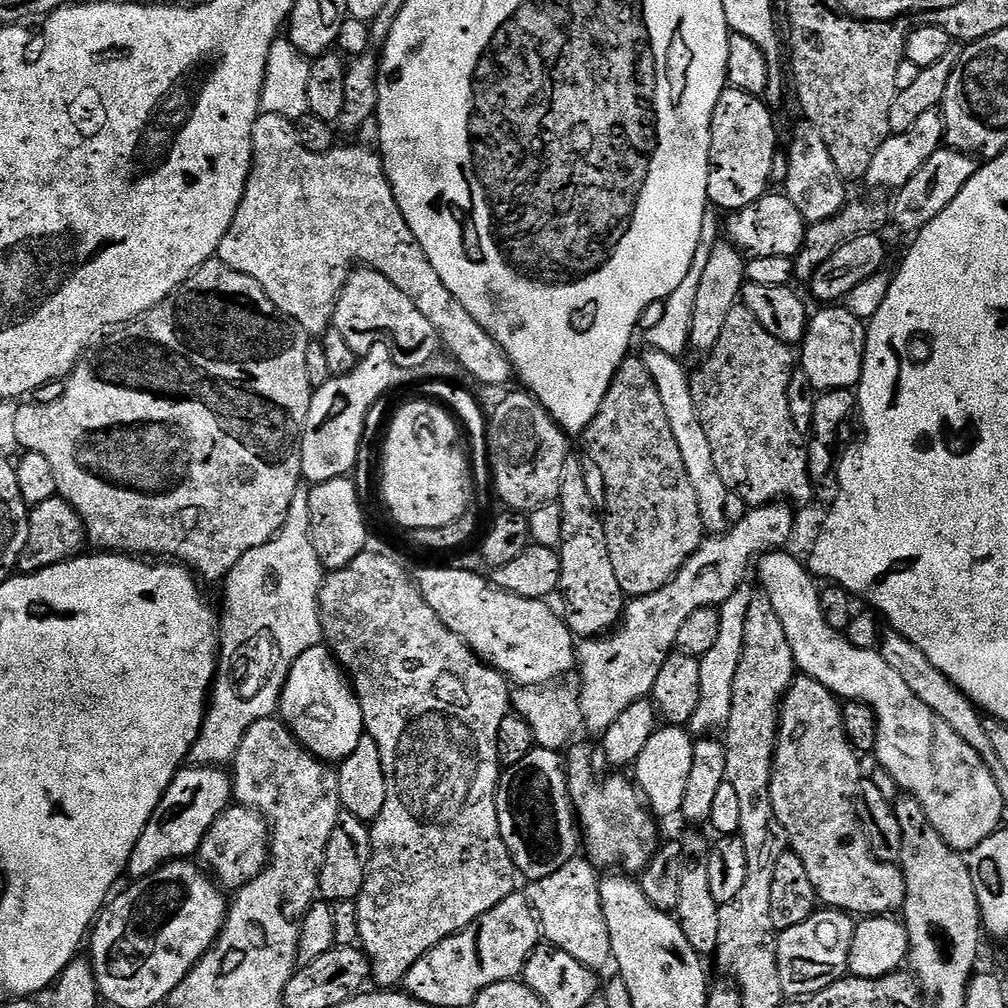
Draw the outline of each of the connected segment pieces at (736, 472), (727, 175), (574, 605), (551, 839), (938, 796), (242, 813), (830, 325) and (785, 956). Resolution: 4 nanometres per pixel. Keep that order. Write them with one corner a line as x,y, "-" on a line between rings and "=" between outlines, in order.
737,306
730,310
730,318
726,318
726,327
722,330
722,338
718,338
714,350
707,353
705,360
708,361
697,372
693,371
691,373
694,406
697,407
702,426
705,427
706,435
710,440
710,447
714,454
714,463
718,468
718,475
722,478
722,482
726,482
729,492
738,494
738,498
742,498
750,506
774,504
783,500
791,502
796,506
810,503
814,481
808,469
808,450
805,447
806,436
805,433
798,430
798,426
794,426
794,418
790,418
788,387
794,371
793,349
778,338
774,338
774,334
770,334
770,330
766,330
766,326
762,326
762,322
758,322
758,318
754,318
754,314
750,314
748,308
=
728,86
718,98
712,115
712,145
708,162
708,198
717,209
735,214
742,208
757,204
769,191
772,181
772,167
778,153
776,147
776,124
772,121
773,109
769,108
758,96
751,96
742,90
=
570,454
562,470
560,487
562,532
558,547
562,562
562,578
558,589
564,599
562,616
573,637
603,637
624,619
626,597
610,562
610,546
606,546
606,530
601,509
590,498
585,483
583,462
579,455
=
533,748
522,762
514,762
514,766
504,768
500,773
500,785
496,791
498,806
498,826
502,838
506,842
506,850
514,862
517,873
531,882
550,878
557,870
562,870
566,862
578,856
578,824
574,819
572,795
568,793
568,770
566,760
554,749
=
788,550
766,552
759,557
760,584
763,593
774,606
778,618
782,622
782,630
786,630
786,642
790,642
790,650
794,650
794,662
803,675
814,678
826,686
841,701
857,700
866,702
874,710
878,718
878,738
874,759
888,771
888,776
900,787
901,793
913,796
926,810
926,818
942,834
942,838
955,852
971,853
983,840
990,838
1001,827
1000,819
1004,816
1006,801
998,790
998,782
994,774
986,766
986,762
967,742
962,742
958,734
926,702
921,702
918,694
906,686
906,682
890,667
890,662
882,658
879,651
862,650
850,643
845,633
834,630
826,618
822,618
820,605
820,588
815,575
800,560
795,560
=
233,803
217,818
214,826
210,826
208,833
202,838
198,860
201,865
210,869
211,875
221,885
236,890
245,882
254,879
268,865
269,851
269,821
252,808
=
824,306
819,310
821,312
813,311
811,313
808,329
804,331
802,347
799,349
801,352
798,352
799,367
820,392
829,392
839,388
855,389
859,385
860,375
864,369
864,347
868,337
865,321
859,320
854,314
850,314
850,310
843,306
=
817,910
810,918
806,918
806,922
798,922
798,926
790,926
790,930
779,933
776,937
778,978
782,978
785,997
813,996
849,975
850,942
855,929
856,924
849,913

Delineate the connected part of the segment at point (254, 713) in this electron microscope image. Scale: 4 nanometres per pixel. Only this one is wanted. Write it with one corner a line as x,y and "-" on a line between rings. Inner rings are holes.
298,494
291,503
288,511
286,522
283,530
275,540
266,542
262,546
258,546
250,554
242,554
242,558
238,562
238,566
234,566
234,570
230,570
230,574
223,581
224,587
224,612
222,608
222,619
220,621
220,648
234,648
238,644
246,644
248,648
234,660
234,666
240,670
240,684
236,686
236,670
234,670
234,681
230,682
220,674
217,675
210,693
208,702
208,710
204,714
204,725
198,734
198,738
194,742
194,746
190,750
187,763
194,768
215,768
217,766
231,765
232,759
238,754
238,746
242,746
242,738
246,738
246,732
250,730
250,726
254,726
259,720
267,720
277,715
280,706
280,691
284,689
286,678
290,674
290,670
294,666
294,662
298,662
298,658
302,654
306,654
306,650
321,647
324,640
324,631
322,630
322,622
320,621
320,592
321,586
324,584
326,569
321,566
321,560
318,558
317,550
314,549
312,531
309,524
309,506
307,495

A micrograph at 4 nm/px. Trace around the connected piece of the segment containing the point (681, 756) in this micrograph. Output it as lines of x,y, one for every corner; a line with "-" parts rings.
660,726
642,746
642,754
634,765
635,783
645,801
657,817
676,816
686,795
686,781
690,779
690,766
694,762
694,737
684,726

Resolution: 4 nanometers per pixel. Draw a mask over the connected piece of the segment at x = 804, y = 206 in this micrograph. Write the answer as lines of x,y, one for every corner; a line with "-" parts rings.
801,119
800,125
792,132
792,141
788,144
786,155
789,172
782,183
783,195
798,206
798,214
808,224
826,222
826,218
834,218
844,209
850,199
846,189
846,181
838,174
838,166
834,166
834,158
830,158
830,150
826,150
826,142
822,142
822,134
809,120

